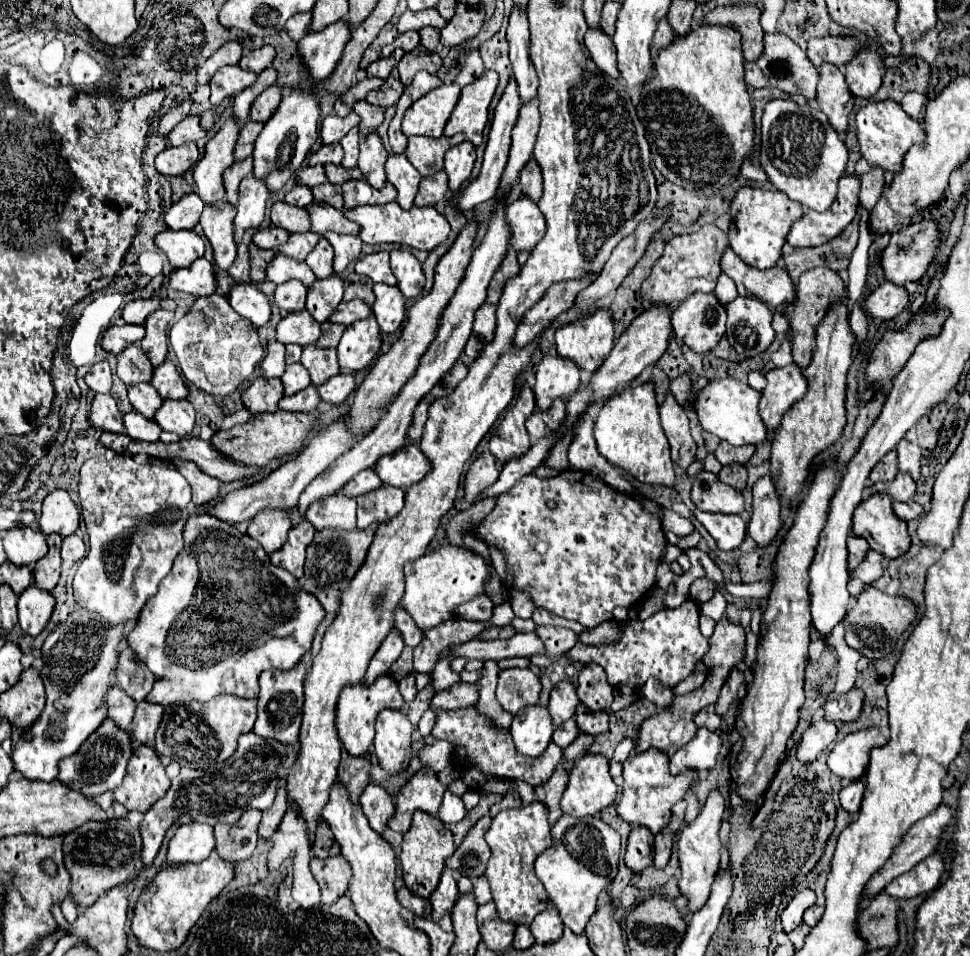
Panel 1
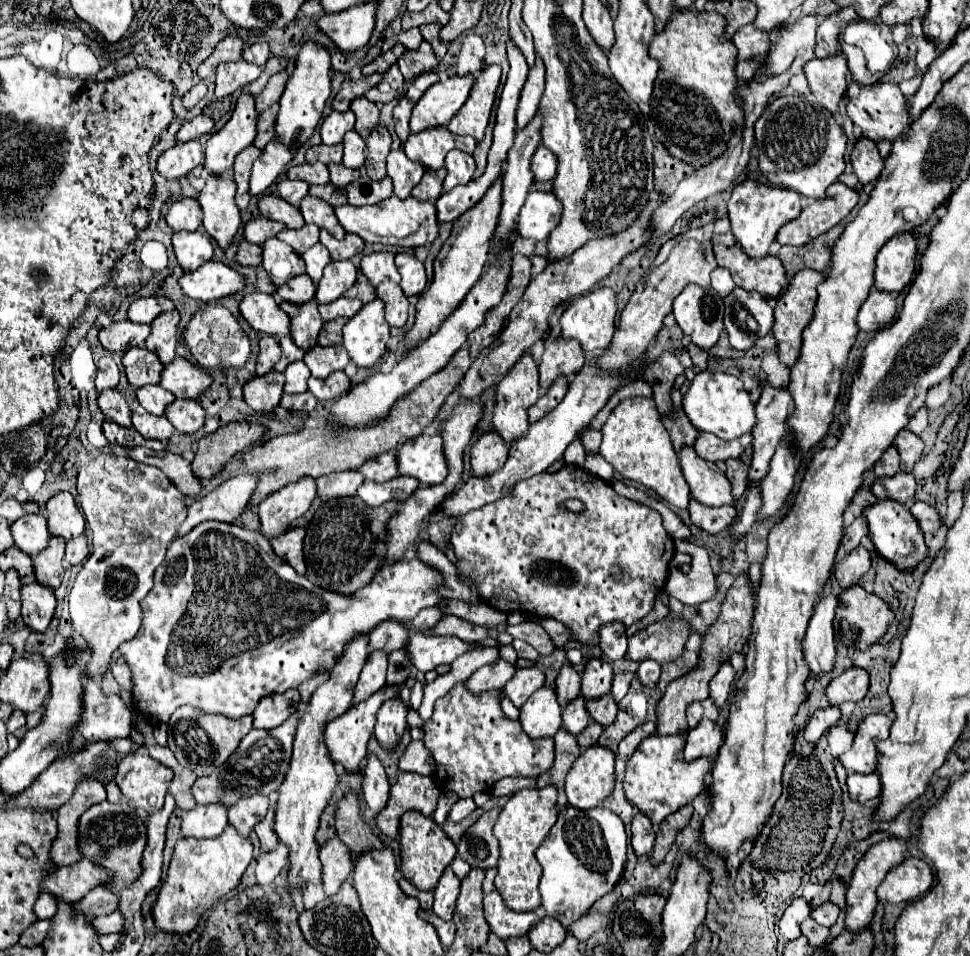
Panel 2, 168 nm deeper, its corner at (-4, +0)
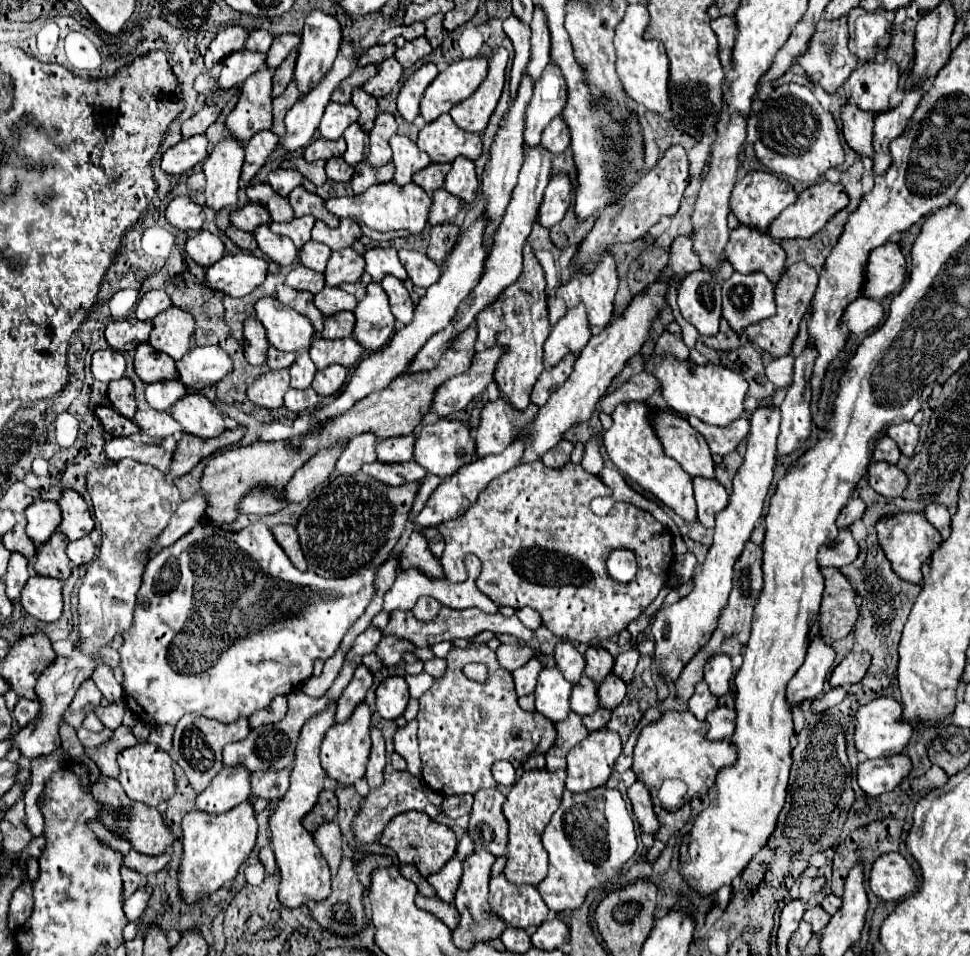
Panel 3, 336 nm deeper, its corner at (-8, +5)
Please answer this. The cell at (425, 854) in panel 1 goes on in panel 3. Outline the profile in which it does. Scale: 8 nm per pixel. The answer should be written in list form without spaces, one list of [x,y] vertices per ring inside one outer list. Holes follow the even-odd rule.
[[[406,811],[396,815],[384,829],[380,843],[394,849],[400,863],[416,865],[422,877],[438,873],[456,855],[456,845],[458,845],[452,829],[432,821],[424,811]]]

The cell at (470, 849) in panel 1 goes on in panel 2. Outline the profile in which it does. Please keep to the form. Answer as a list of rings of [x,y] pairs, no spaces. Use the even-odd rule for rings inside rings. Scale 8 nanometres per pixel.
[[[494,806],[492,810],[484,812],[462,836],[458,844],[458,856],[466,860],[470,866],[476,868],[496,868],[498,864],[498,840],[492,834],[492,828],[496,824],[496,818],[500,814],[500,808]]]

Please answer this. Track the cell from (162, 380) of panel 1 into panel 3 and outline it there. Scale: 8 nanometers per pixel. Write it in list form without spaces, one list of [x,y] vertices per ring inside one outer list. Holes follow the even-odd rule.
[[[214,345],[192,347],[180,361],[176,361],[178,381],[188,389],[204,389],[216,385],[232,371],[230,357]]]

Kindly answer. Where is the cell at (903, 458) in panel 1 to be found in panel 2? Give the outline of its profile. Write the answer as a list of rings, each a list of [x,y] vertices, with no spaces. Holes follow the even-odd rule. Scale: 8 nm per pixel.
[[[900,430],[896,436],[896,448],[902,458],[902,470],[912,472],[914,464],[918,462],[920,454],[924,450],[924,442],[916,434],[912,434],[908,430]]]

